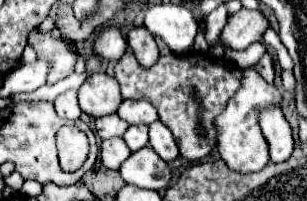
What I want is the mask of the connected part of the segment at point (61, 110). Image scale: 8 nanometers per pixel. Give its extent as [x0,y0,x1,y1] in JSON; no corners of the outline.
[54,89,82,121]

